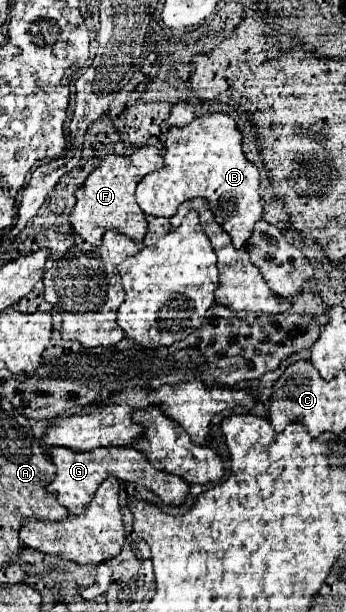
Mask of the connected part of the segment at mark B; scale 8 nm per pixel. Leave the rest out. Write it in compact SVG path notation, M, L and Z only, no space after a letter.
M212 113L196 117L186 127L172 127L168 131L164 167L148 173L138 183L136 203L146 215L172 217L182 201L204 197L220 227L230 233L234 247L242 247L250 239L254 223L262 217L258 187L258 167L242 151L242 133L236 121L226 113Z

